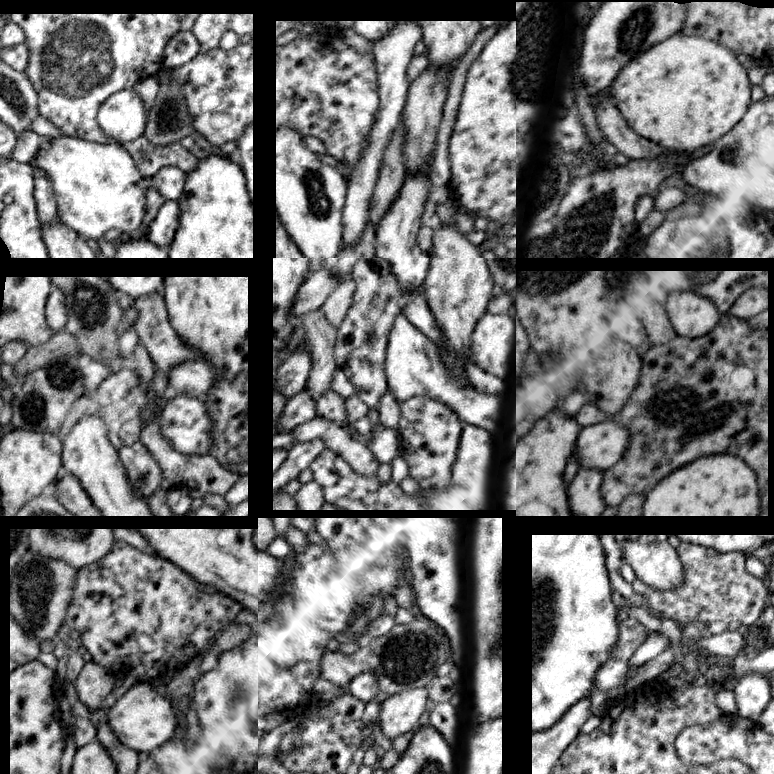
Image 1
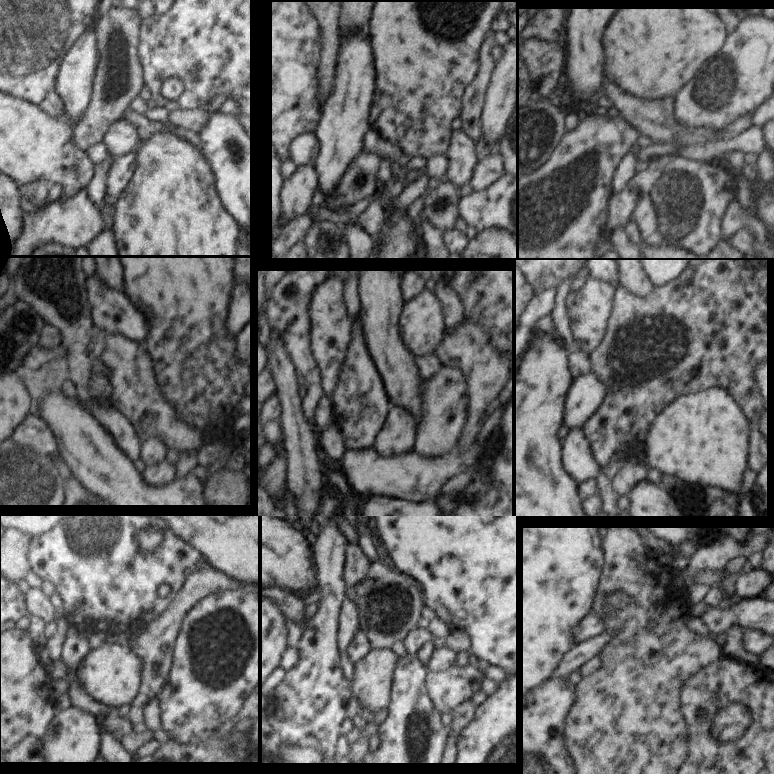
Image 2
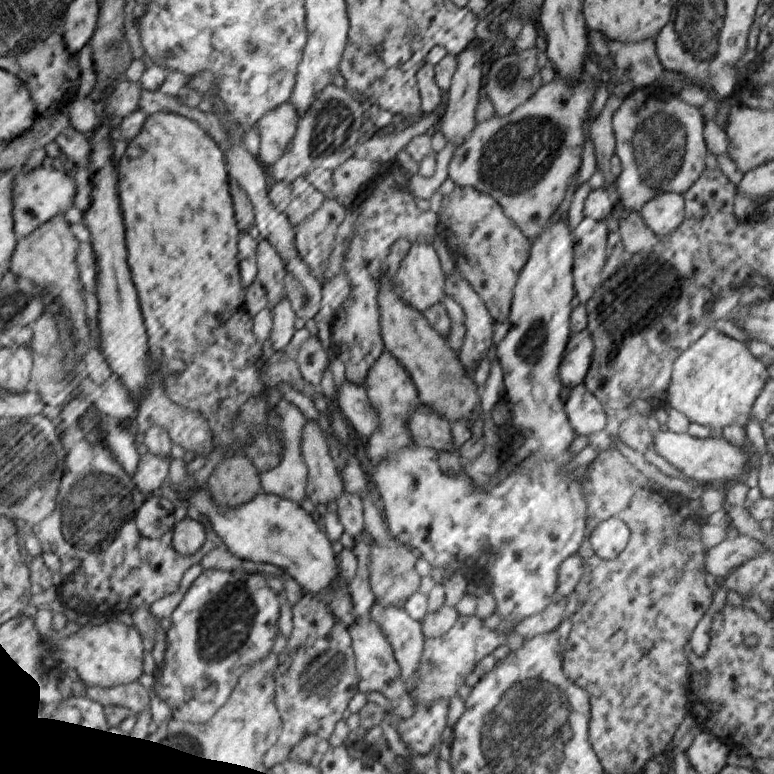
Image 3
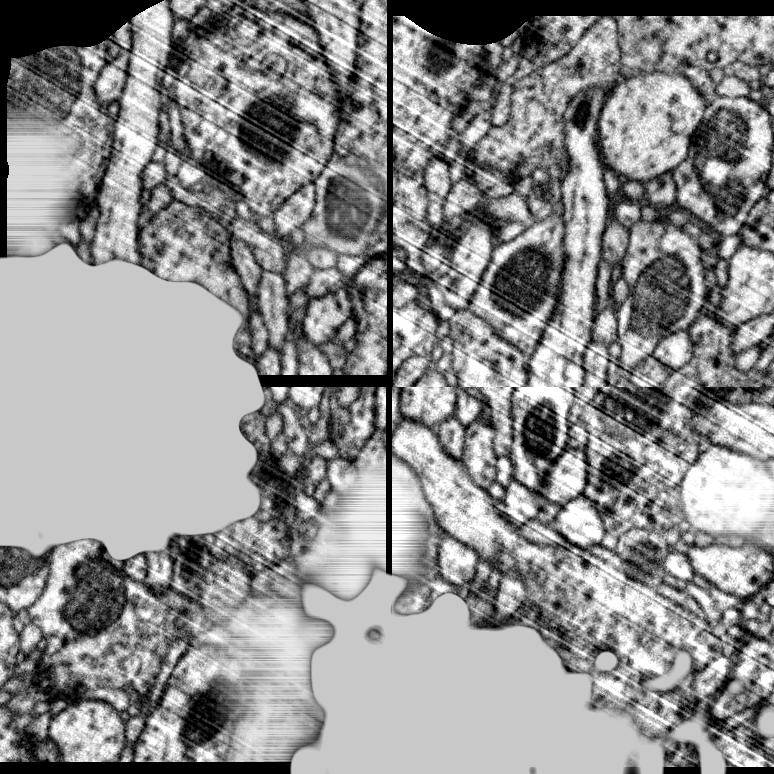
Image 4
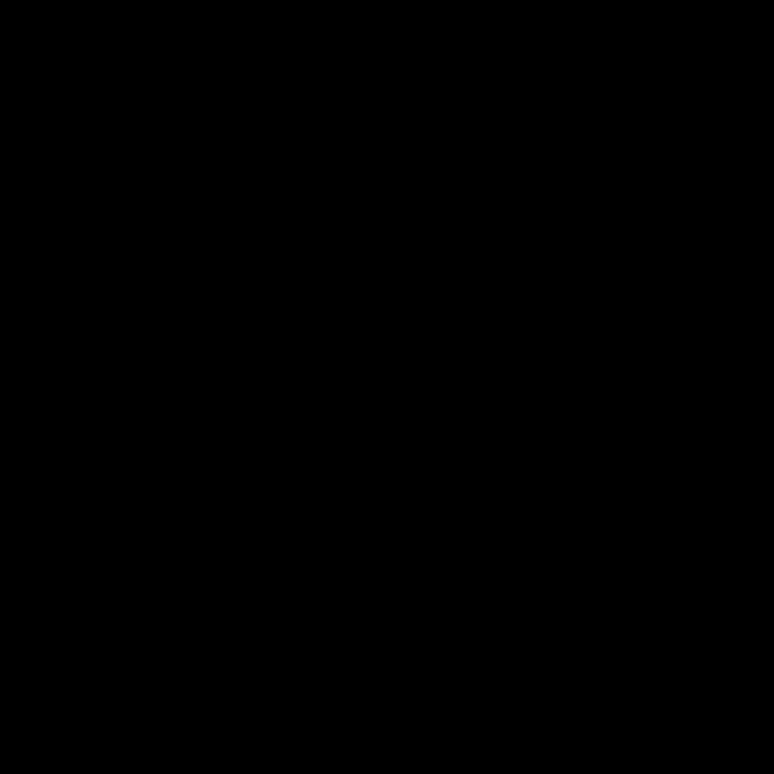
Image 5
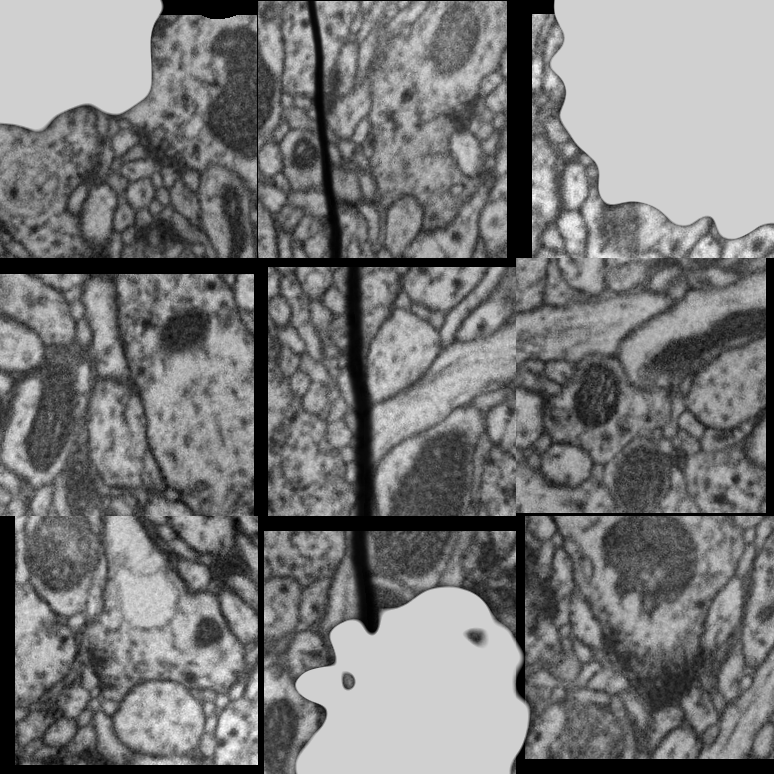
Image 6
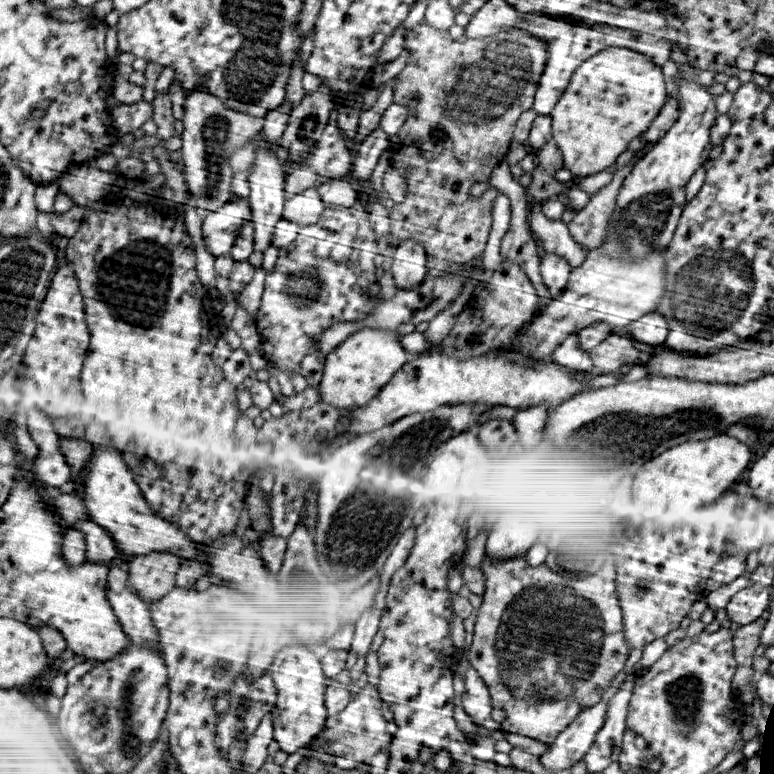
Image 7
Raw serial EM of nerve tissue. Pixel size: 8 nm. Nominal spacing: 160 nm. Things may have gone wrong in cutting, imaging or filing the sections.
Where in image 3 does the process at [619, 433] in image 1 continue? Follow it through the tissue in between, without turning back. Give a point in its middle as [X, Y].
[575, 364]

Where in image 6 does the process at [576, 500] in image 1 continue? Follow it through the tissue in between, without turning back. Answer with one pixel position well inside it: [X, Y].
[563, 465]

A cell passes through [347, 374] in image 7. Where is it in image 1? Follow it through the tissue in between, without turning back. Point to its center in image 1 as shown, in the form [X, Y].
[498, 339]

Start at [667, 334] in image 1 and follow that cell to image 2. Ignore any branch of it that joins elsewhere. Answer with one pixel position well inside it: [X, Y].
[630, 274]

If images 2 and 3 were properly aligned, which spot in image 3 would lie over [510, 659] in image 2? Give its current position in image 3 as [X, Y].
[514, 620]

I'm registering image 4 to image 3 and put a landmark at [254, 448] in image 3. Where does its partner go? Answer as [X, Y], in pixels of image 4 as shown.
[250, 534]

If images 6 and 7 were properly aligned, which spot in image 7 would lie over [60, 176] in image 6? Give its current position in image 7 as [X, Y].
[54, 87]

